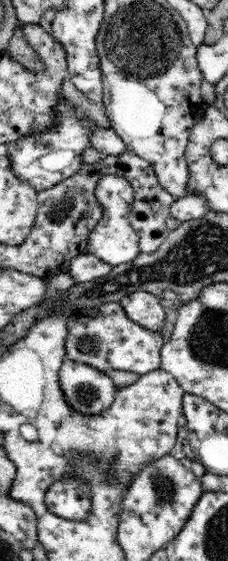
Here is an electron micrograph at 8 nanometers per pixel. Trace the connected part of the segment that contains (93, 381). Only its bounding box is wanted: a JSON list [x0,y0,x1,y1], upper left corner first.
[59,358,120,416]

